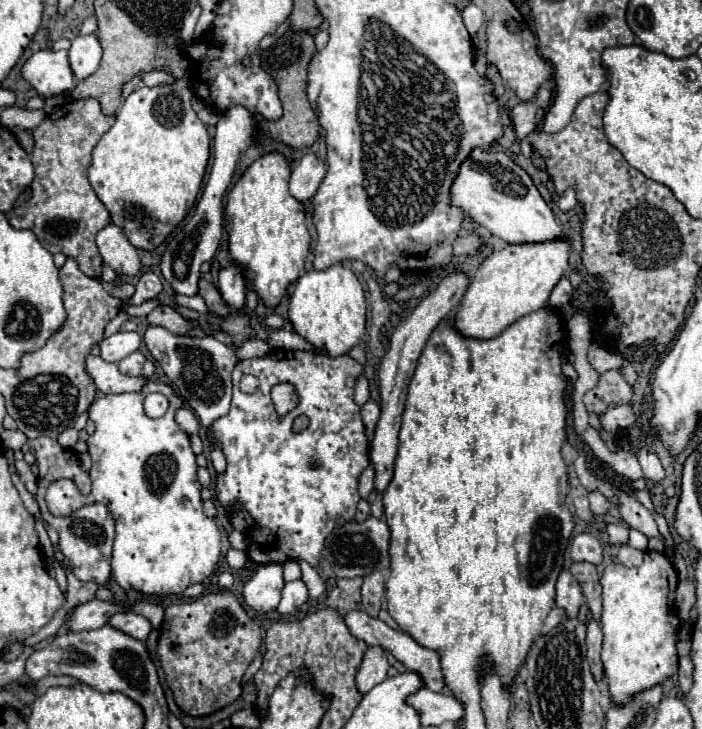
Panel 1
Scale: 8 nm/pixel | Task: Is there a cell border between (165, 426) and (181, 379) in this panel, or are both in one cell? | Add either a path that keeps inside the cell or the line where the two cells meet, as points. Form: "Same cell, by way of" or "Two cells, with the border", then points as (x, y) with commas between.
Two cells, with the border (170, 383), (171, 386), (176, 390), (176, 393), (179, 396), (181, 396), (183, 402), (185, 402), (186, 405)

